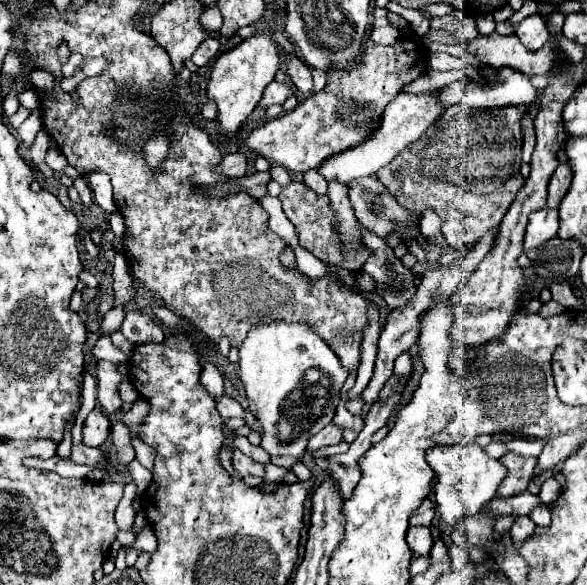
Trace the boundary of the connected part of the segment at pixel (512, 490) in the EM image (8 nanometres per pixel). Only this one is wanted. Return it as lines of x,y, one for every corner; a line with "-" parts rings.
506,452
500,458
500,462
508,468
508,476
500,484
498,496
508,498
508,496
514,496
514,494
524,492
528,488
528,482
534,476
536,458
526,458
526,456
520,456
516,452

